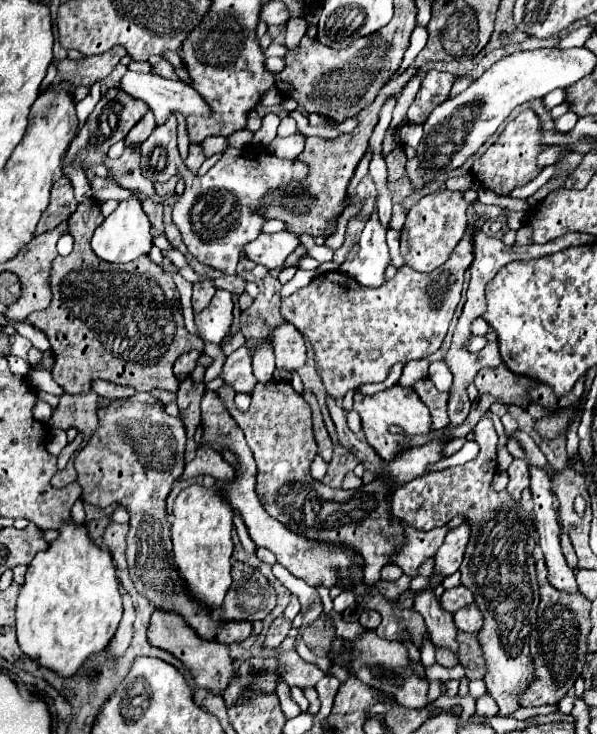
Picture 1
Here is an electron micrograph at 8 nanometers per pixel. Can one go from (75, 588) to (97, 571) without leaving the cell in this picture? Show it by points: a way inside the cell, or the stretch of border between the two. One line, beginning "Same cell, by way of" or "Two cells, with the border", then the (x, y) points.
Same cell, by way of (83, 580)

